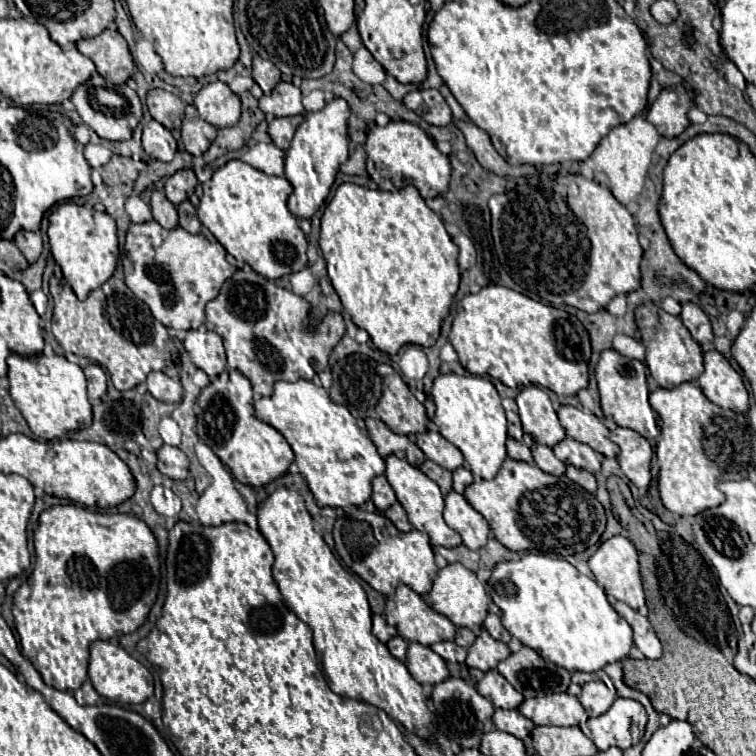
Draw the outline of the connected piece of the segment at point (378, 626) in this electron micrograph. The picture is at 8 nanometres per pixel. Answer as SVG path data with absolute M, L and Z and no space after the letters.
M372 616L372 634L374 634L380 642L384 642L384 644L386 644L390 638L398 636L396 628L394 628L394 626L388 626L386 620L384 620L384 616Z

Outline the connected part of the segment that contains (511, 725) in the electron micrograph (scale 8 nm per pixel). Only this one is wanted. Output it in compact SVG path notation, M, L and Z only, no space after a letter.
M496 708L494 716L492 716L492 722L498 730L502 732L508 732L516 738L520 738L526 748L532 746L532 740L530 740L530 732L534 730L534 722L524 718L518 710L502 710L502 708Z

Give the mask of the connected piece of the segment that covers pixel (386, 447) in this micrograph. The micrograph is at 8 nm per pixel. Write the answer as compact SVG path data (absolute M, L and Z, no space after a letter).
M366 418L366 430L368 430L368 436L374 442L374 446L378 448L378 454L382 458L394 454L394 456L410 462L416 468L426 460L424 452L408 436L394 434L382 420Z

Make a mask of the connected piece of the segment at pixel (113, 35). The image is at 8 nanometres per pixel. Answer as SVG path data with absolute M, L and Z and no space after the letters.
M104 30L100 36L96 38L90 38L90 40L80 40L78 42L78 50L88 56L94 64L96 64L96 70L98 74L104 78L104 80L110 80L112 84L124 84L132 74L134 74L134 60L130 56L130 50L128 50L128 44L126 40L116 32L116 30Z

